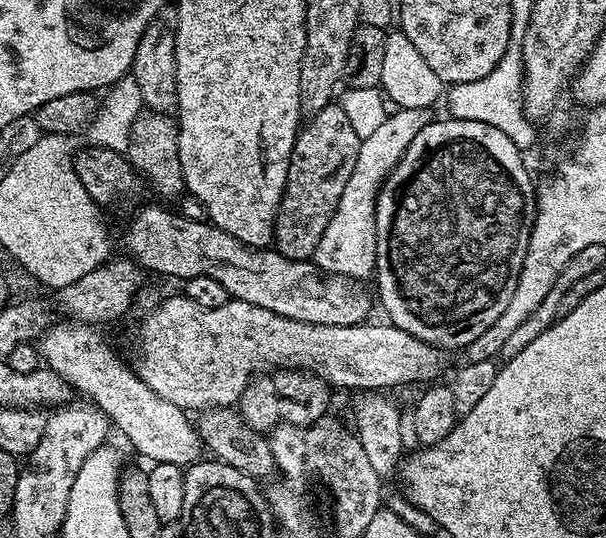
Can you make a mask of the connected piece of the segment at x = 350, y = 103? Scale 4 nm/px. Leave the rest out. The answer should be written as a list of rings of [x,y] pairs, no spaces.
[[[391,29],[386,35],[386,44],[384,46],[384,68],[380,71],[380,80],[382,85],[380,90],[377,87],[372,89],[352,89],[344,90],[340,104],[347,113],[352,122],[352,128],[361,138],[371,136],[377,127],[382,124],[386,118],[382,107],[384,96],[396,101],[400,109],[431,108],[435,105],[434,101],[441,96],[444,90],[444,83],[432,68],[424,61],[424,56],[416,52],[412,40],[402,33],[401,29]]]

